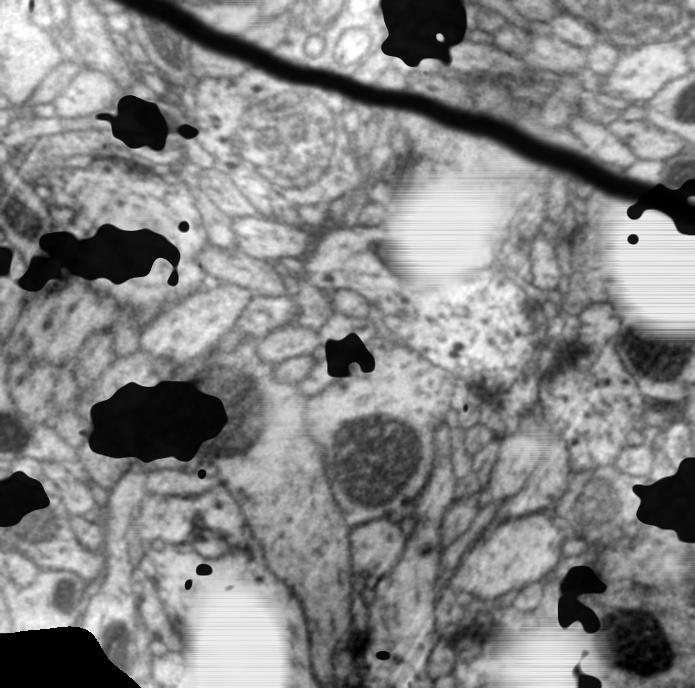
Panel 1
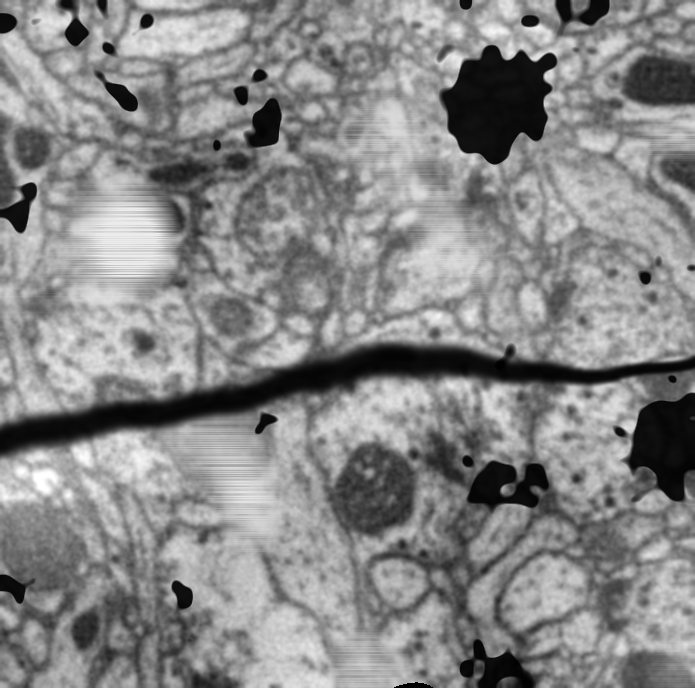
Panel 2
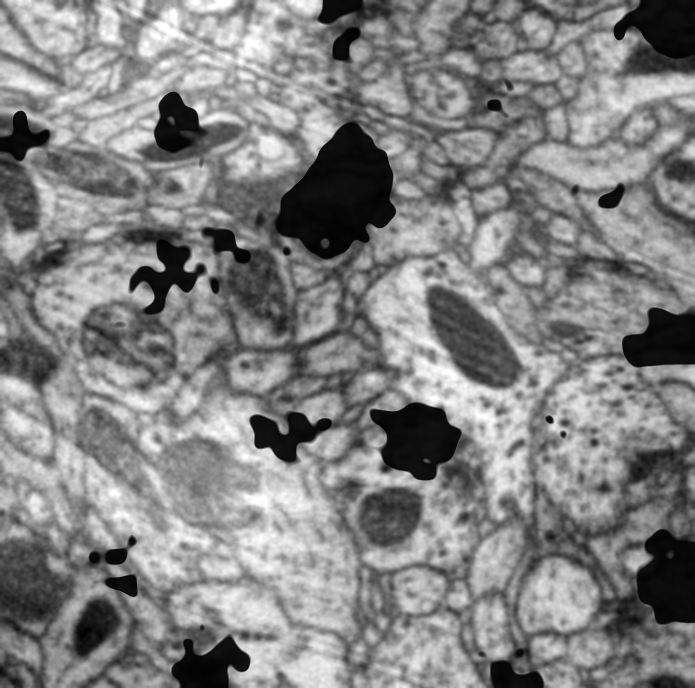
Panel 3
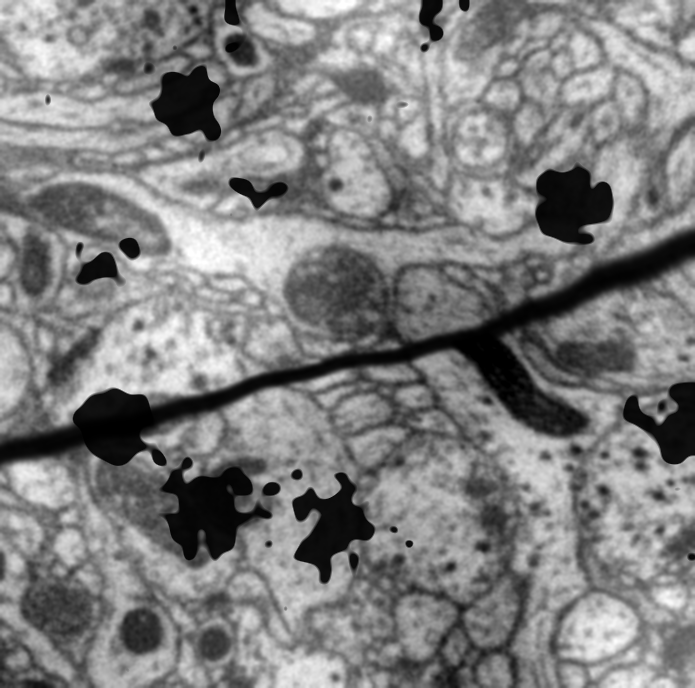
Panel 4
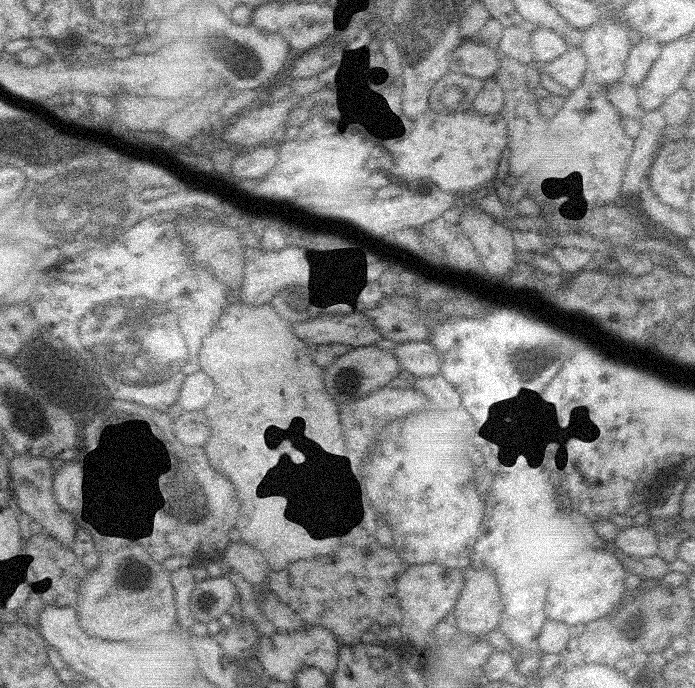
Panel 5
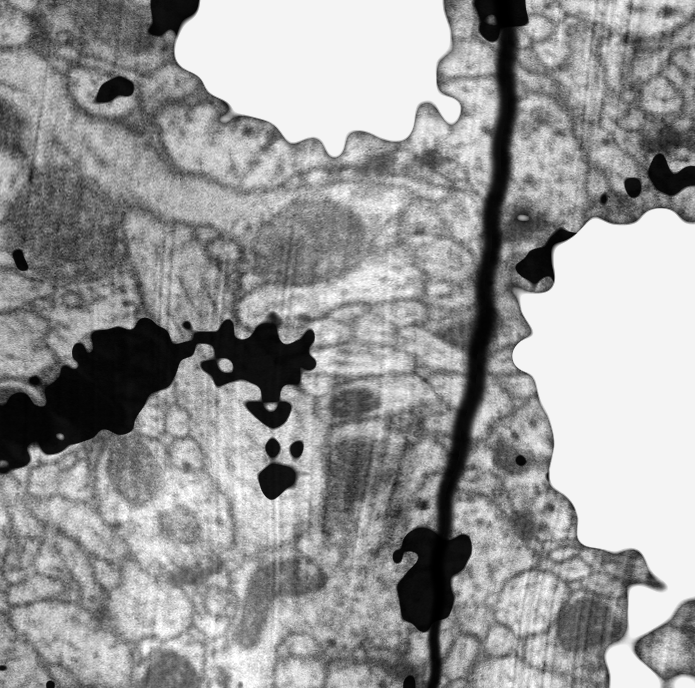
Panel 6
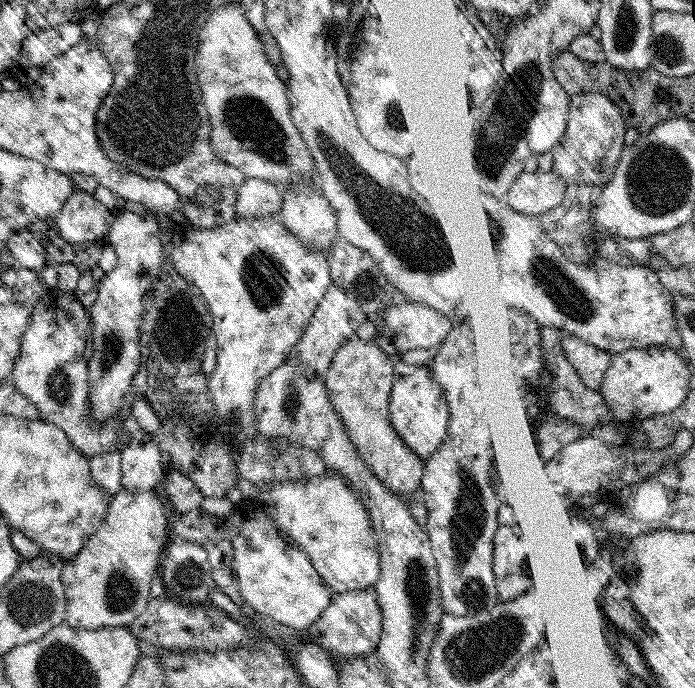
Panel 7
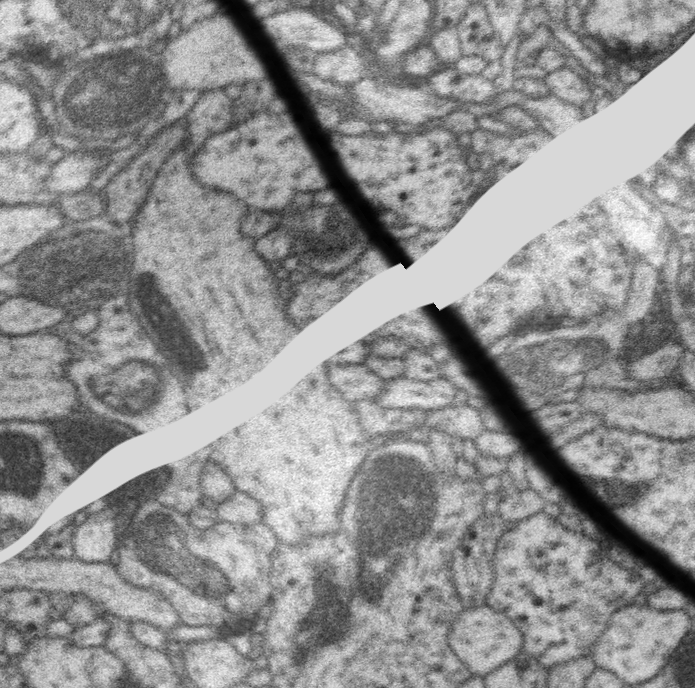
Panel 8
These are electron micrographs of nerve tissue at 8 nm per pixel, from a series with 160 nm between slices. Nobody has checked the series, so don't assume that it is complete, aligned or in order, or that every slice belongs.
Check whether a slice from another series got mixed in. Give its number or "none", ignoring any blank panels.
7

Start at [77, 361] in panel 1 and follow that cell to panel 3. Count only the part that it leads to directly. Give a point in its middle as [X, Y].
[130, 493]

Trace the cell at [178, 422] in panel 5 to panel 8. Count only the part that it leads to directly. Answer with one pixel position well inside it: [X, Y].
[240, 509]

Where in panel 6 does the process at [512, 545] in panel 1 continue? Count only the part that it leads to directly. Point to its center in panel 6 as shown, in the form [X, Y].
[532, 602]

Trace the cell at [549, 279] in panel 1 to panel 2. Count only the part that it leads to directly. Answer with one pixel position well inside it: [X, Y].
[535, 309]

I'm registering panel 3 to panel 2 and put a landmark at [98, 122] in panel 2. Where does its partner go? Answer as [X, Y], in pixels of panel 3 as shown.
[104, 118]

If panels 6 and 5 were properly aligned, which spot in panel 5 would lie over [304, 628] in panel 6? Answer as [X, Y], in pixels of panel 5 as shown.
[308, 616]

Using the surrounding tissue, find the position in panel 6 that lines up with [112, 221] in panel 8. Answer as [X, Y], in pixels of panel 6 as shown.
[105, 174]

